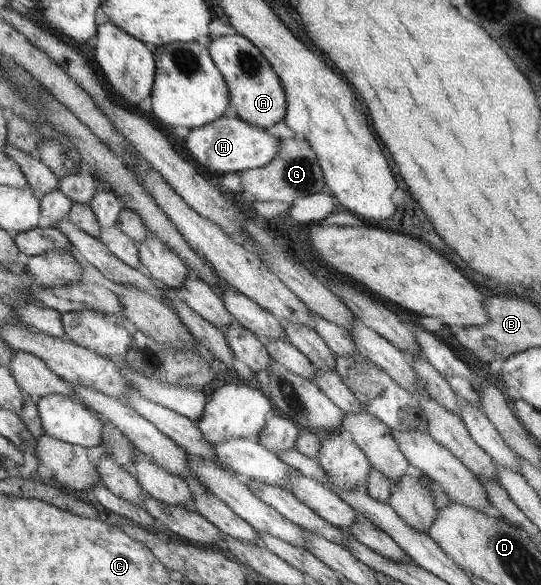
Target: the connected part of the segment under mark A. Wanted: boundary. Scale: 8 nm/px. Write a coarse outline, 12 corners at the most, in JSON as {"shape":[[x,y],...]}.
{"shape":[[234,33],[209,55],[236,116],[269,129],[284,119],[280,77]]}

